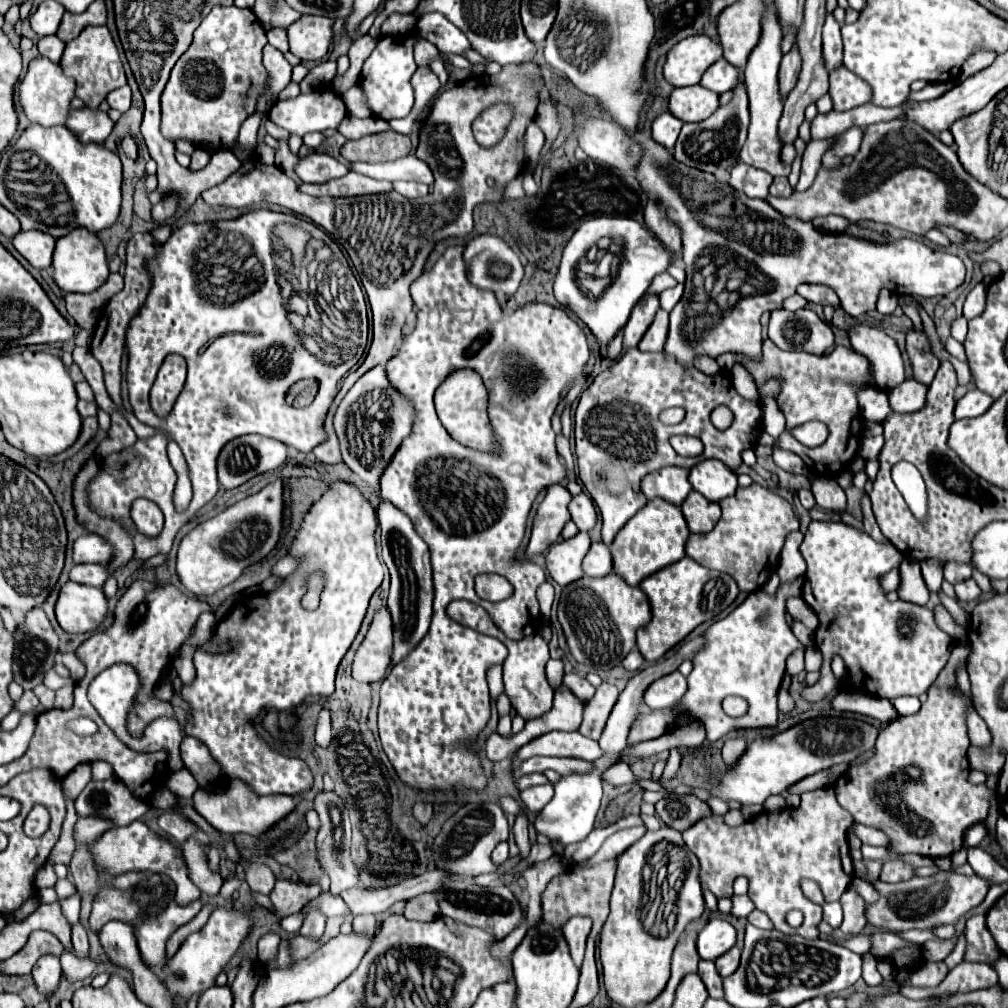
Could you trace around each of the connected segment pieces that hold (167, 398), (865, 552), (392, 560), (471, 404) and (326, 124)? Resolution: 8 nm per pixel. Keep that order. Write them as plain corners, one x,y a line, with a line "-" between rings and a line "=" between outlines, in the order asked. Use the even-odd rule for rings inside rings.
169,354
159,369
150,391
150,405
157,416
165,418
181,394
185,384
185,360
179,354
=
813,520
809,524
809,530
805,532
805,540
801,544
801,554
807,562
807,574
805,574
805,586
803,586
803,600
815,610
819,618
819,626
815,630
815,644
823,654
823,666
821,666
821,678
817,684
809,688
801,688
799,696
805,702
821,702
831,692
841,692
847,686
867,692
879,698
899,698
899,696
921,696
929,690
929,686
937,680
939,672
945,668
951,650
955,646
955,640
945,634
937,622
933,610
905,602
905,600
887,600
885,590
881,588
881,576
885,576
893,566
897,566
903,558
893,544
879,544
865,532
847,526
843,522
833,520
-
841,656
849,678
837,680
831,672
831,658
=
379,500
377,518
381,526
381,548
383,560
391,572
391,592
389,592
389,610
393,616
393,664
399,664
427,634
431,622
431,606
433,606
433,572
427,544
417,536
409,516
389,504
387,500
=
463,368
449,374
447,380
441,382
441,386
435,392
435,408
441,424
457,442
475,450
493,450
495,438
487,418
487,390
483,386
481,376
475,370
=
321,90
321,94
299,94
291,100
279,100
271,112
269,120
289,134
305,136
309,132
325,132
339,126
335,120
335,92

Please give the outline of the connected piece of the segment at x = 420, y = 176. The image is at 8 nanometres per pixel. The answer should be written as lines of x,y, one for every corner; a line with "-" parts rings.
409,154
401,160
395,162
379,162
379,164
365,164
365,162
355,162
351,168
359,174
365,174
375,180
411,180
411,182
421,182
431,186
433,184
433,172
431,168
419,160
415,154

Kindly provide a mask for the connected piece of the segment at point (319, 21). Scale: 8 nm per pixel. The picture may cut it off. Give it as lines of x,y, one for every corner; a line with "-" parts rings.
301,16
287,28
291,52
301,60
323,58
333,42
333,24
333,18

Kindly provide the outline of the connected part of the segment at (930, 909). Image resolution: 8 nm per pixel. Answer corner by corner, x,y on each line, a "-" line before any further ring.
939,872
929,878
911,878
907,882
897,882
897,884
885,884
885,882
875,882
873,884
881,898
877,904
867,906
867,922
891,930
891,932
903,932
903,930
933,930
943,924
957,924
961,916
977,908
989,890
987,882
981,880
979,876
959,876
957,872

